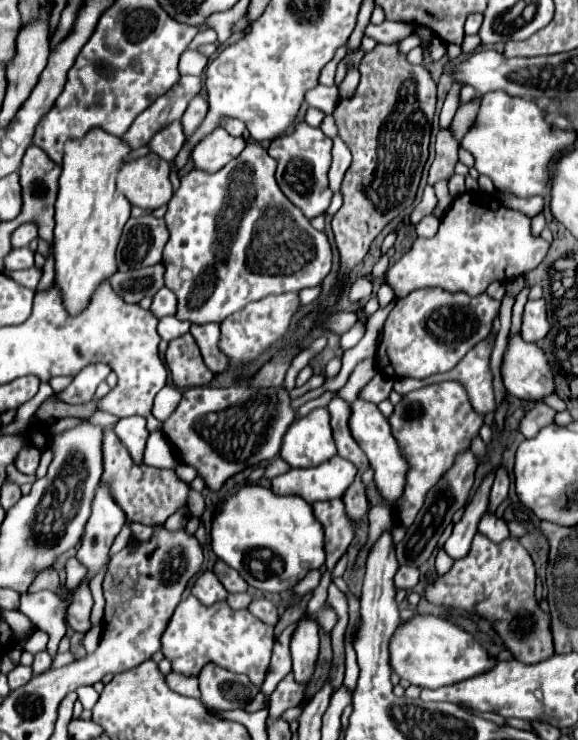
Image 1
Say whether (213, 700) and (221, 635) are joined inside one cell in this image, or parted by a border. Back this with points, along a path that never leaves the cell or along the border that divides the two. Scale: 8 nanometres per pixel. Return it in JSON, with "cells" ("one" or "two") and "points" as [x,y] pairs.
{"cells":"two","points":[[198,678],[202,669],[207,664],[214,664],[232,673],[247,675],[255,686],[260,687]]}

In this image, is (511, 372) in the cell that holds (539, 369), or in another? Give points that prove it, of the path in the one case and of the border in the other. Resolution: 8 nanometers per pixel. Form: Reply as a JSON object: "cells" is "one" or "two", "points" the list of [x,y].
{"cells":"one","points":[[528,368]]}

